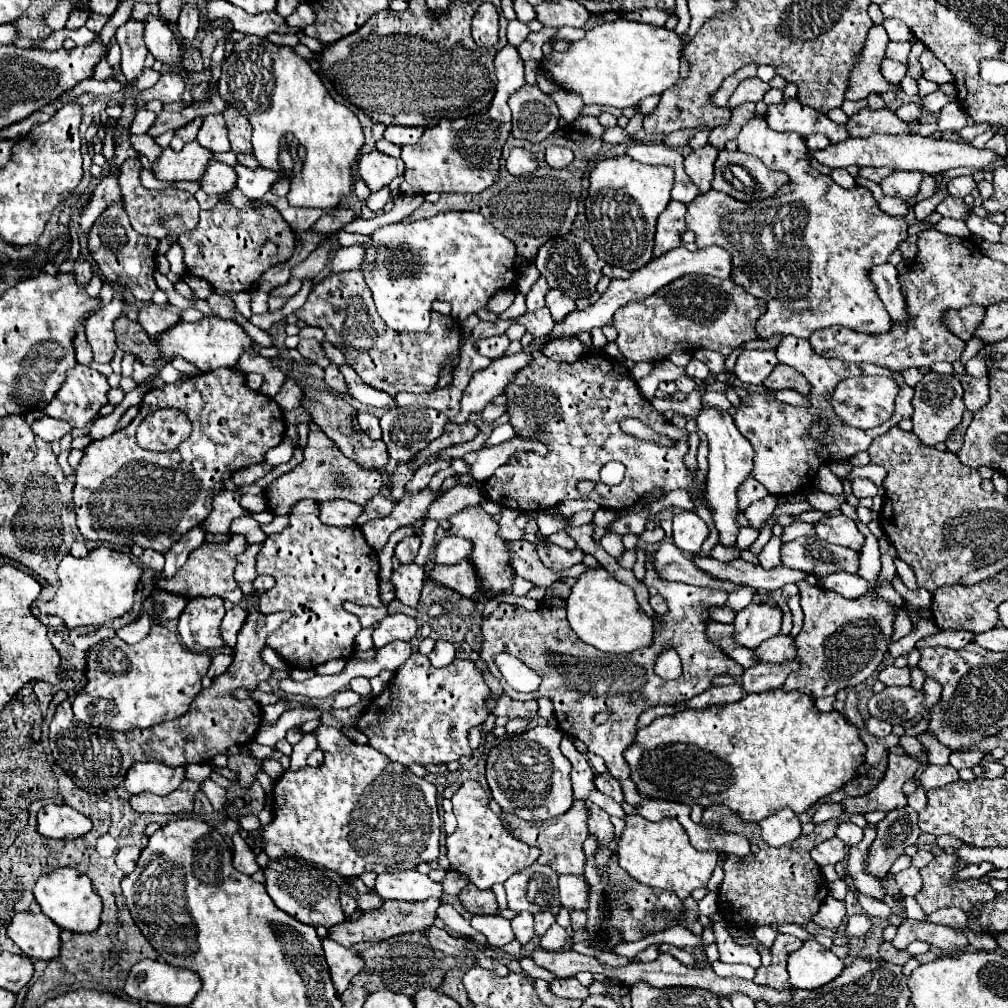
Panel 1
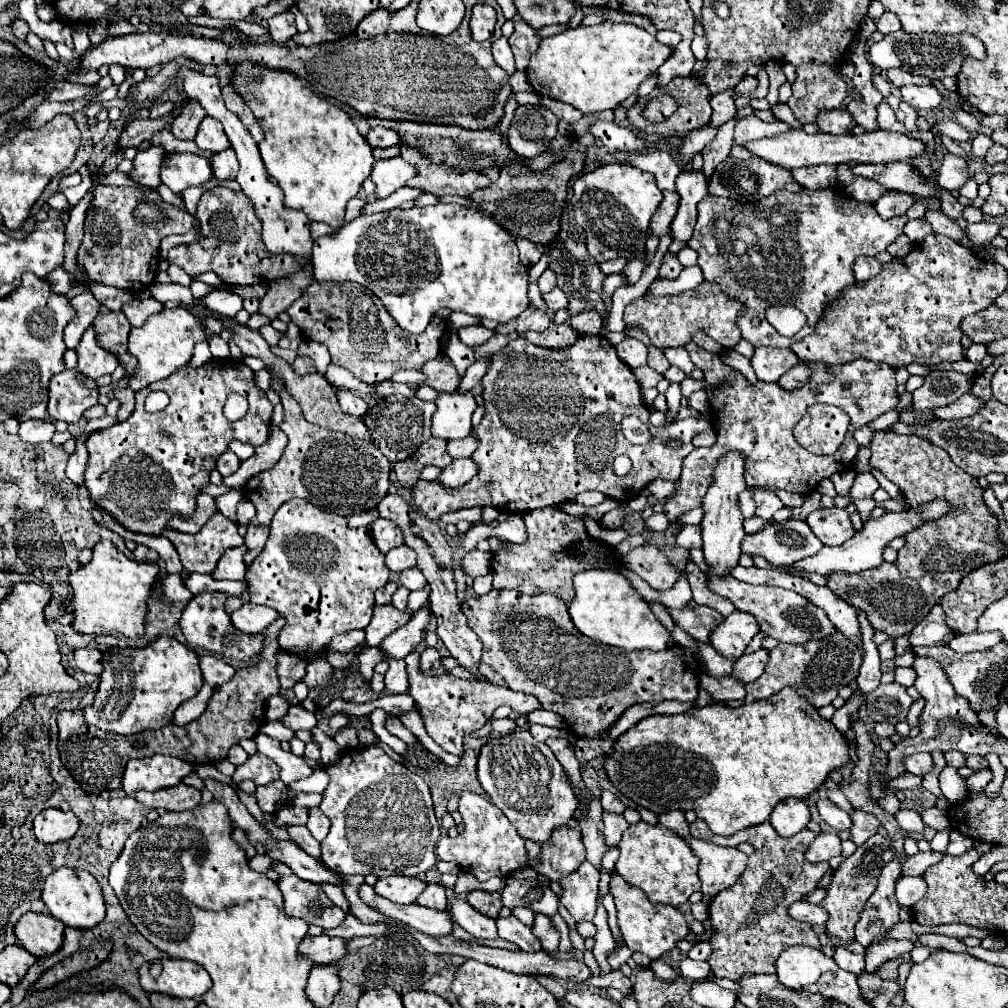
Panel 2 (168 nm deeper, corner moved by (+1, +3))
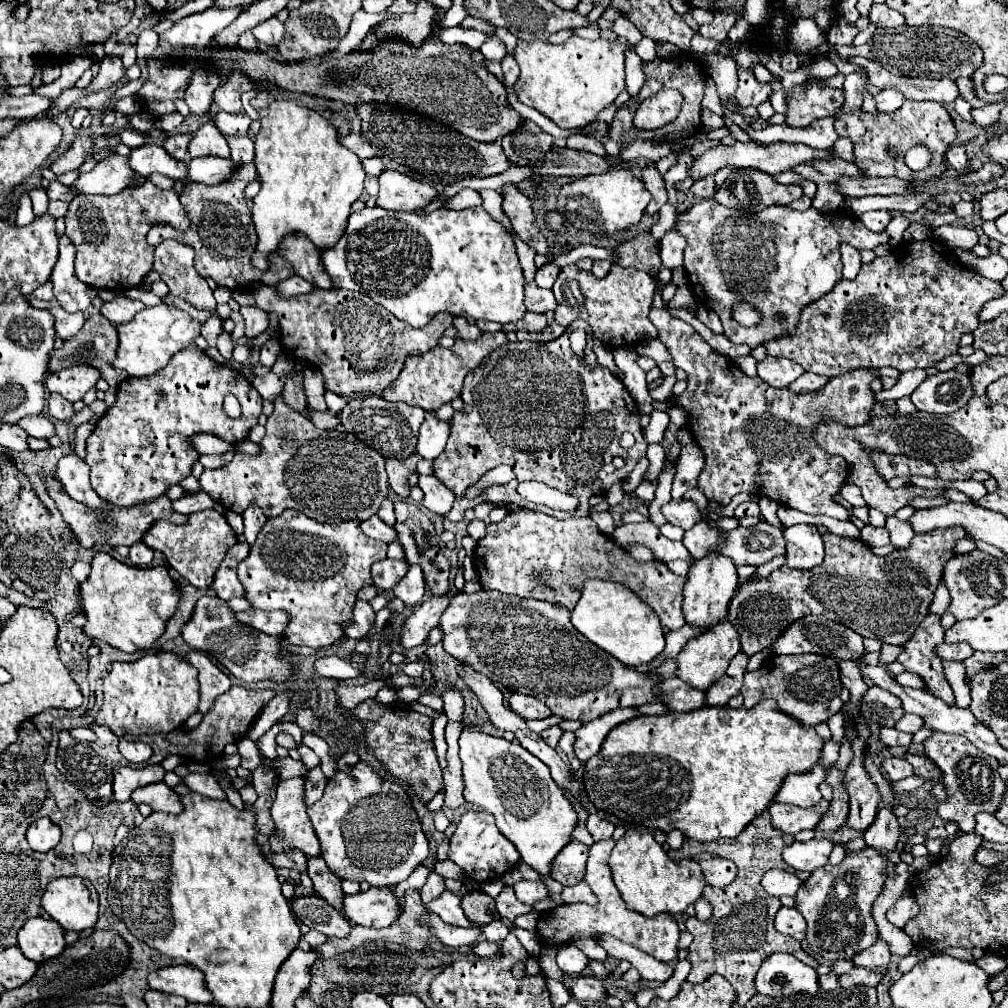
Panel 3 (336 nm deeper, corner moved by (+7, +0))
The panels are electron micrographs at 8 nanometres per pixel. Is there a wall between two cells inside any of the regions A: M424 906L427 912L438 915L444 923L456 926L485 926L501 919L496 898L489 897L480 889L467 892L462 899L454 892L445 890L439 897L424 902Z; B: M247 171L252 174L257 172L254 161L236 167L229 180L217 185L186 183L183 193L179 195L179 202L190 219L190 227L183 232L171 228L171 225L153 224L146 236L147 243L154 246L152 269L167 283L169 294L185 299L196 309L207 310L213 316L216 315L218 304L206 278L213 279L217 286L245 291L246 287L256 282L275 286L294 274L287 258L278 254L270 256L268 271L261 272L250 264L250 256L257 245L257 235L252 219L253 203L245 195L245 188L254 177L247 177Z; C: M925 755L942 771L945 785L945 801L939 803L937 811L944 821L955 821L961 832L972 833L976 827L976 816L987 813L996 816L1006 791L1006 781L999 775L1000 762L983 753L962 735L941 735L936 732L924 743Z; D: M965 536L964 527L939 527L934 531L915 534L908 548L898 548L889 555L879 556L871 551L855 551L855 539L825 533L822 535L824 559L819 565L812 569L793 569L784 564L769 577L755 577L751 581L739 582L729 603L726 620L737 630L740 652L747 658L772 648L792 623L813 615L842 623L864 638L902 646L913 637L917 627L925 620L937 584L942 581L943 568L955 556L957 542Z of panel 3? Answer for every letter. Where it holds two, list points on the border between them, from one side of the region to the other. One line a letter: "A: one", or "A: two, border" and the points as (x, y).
A: two, border (461, 899), (460, 906), (471, 923)
B: two, border (154, 246), (167, 237), (186, 241), (193, 250), (194, 268), (205, 278)
C: one
D: one

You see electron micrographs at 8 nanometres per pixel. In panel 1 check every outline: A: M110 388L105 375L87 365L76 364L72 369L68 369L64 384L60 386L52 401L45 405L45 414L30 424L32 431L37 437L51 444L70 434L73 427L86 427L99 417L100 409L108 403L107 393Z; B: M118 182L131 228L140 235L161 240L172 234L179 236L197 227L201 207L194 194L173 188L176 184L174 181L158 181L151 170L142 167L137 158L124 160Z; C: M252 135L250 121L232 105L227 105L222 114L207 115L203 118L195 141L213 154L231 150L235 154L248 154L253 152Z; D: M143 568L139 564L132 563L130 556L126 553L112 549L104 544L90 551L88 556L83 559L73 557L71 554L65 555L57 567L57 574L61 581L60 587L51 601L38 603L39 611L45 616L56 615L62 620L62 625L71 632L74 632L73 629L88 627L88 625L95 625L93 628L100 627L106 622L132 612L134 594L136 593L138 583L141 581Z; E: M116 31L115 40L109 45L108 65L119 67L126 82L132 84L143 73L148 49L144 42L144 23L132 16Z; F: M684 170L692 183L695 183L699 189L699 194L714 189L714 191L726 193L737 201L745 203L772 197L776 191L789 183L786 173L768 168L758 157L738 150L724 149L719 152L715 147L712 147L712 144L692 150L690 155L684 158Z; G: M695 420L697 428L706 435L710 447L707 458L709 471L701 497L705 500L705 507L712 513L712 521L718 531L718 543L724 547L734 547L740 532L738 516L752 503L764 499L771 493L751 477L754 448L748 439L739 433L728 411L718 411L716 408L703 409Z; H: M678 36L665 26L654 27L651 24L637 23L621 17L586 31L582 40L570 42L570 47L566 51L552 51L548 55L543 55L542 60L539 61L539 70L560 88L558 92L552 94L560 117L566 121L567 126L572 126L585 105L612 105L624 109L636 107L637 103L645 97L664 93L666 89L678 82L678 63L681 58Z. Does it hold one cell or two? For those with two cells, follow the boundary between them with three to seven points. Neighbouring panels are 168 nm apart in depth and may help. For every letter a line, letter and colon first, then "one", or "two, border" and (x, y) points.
A: two, border (45, 414), (65, 420), (72, 427)
B: two, border (142, 167), (138, 177), (143, 186), (155, 190), (172, 188)
C: two, border (221, 114), (228, 132), (231, 149)
D: one
E: two, border (115, 40), (120, 49), (119, 66)
F: two, border (718, 151), (713, 162), (711, 188)
G: two, border (750, 476), (736, 491), (737, 507), (741, 512)
H: two, border (560, 89), (573, 91), (585, 104)

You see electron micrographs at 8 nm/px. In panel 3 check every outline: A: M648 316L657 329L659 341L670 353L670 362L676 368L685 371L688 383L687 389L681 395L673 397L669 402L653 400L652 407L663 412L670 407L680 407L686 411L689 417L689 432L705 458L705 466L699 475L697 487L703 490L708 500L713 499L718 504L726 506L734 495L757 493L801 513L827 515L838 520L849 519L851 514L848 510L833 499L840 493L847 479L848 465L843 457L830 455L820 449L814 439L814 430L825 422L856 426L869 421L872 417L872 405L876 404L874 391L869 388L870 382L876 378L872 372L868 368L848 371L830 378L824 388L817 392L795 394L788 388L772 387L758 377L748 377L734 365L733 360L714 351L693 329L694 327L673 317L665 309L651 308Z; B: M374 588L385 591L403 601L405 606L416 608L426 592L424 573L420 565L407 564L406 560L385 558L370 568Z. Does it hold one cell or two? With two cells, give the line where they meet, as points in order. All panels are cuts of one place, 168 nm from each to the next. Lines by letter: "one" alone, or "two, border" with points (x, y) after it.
A: one
B: two, border (408, 564), (405, 574), (392, 588), (391, 593)

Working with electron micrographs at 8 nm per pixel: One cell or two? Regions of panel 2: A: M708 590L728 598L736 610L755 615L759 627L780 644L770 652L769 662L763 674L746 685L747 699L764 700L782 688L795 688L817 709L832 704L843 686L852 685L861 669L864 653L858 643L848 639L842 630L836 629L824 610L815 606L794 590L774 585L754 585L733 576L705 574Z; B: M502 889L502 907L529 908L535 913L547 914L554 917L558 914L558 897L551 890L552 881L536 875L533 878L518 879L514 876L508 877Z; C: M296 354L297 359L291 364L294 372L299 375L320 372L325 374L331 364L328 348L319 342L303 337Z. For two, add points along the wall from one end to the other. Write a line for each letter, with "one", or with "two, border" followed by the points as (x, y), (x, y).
A: two, border (835, 629), (825, 637), (812, 638), (803, 643), (780, 643)
B: one
C: two, border (298, 355), (307, 355), (312, 360), (317, 371)

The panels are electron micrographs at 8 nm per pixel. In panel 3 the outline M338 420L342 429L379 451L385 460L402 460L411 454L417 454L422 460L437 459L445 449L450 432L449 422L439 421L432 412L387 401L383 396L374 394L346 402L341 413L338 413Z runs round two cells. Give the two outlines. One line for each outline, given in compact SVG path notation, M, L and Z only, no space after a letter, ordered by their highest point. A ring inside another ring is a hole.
M368 394L362 398L351 399L338 413L340 427L354 437L379 451L386 459L405 459L416 454L419 431L426 412L417 407L401 404L401 402L387 401L383 396Z
M426 412L425 420L421 424L416 454L422 460L434 460L443 453L446 441L449 439L449 422L439 421L432 412Z

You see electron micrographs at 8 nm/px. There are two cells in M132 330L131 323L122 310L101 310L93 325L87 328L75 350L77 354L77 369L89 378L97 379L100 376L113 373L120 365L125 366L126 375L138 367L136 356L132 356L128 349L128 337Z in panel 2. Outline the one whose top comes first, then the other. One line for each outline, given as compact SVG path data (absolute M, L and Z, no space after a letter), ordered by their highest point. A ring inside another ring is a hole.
M101 310L93 325L97 332L97 341L105 350L117 355L120 365L125 366L126 375L138 367L136 356L128 349L128 337L132 330L131 323L122 310Z
M94 326L85 330L75 352L77 354L76 368L92 379L97 379L105 374L110 375L120 366L117 355L98 344Z

